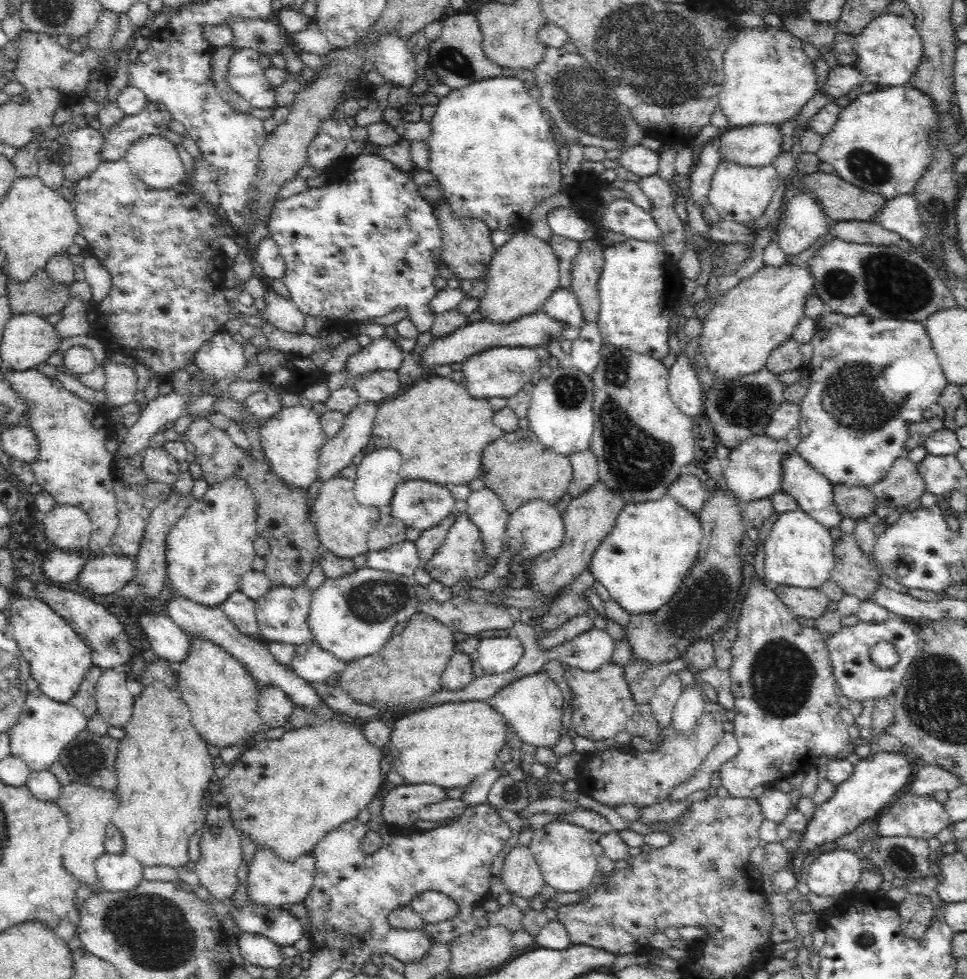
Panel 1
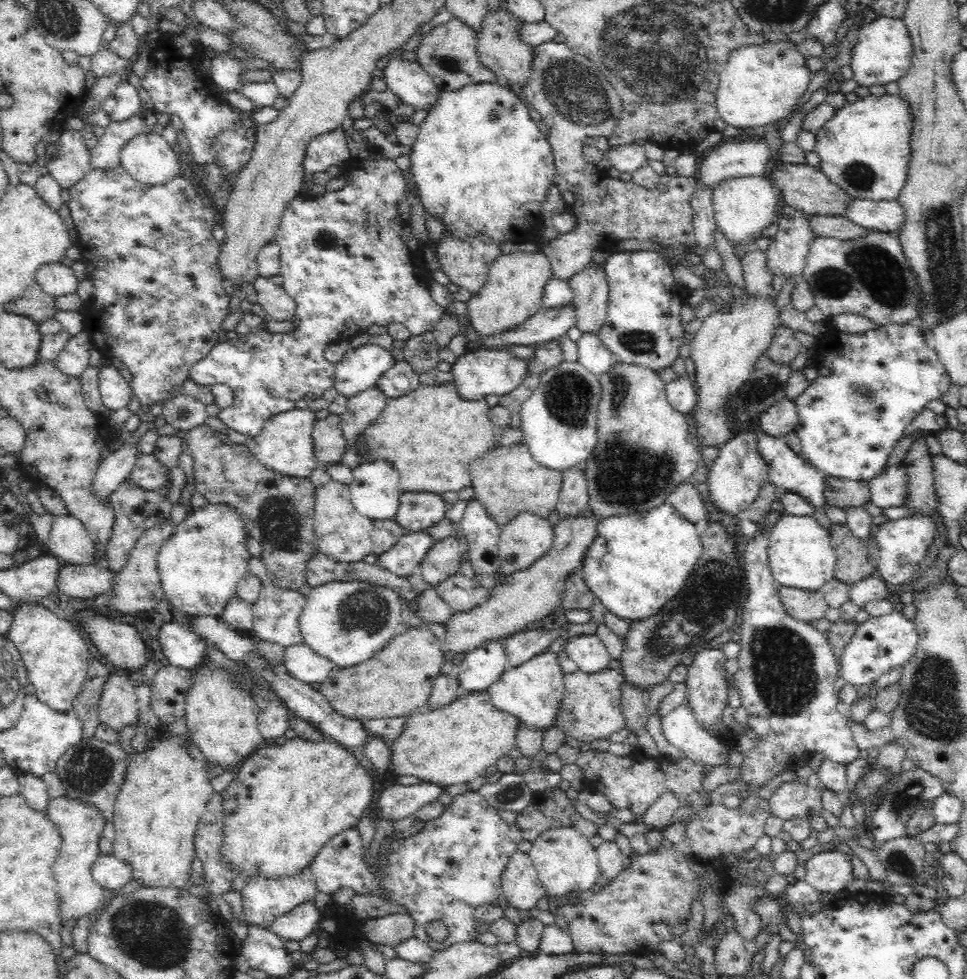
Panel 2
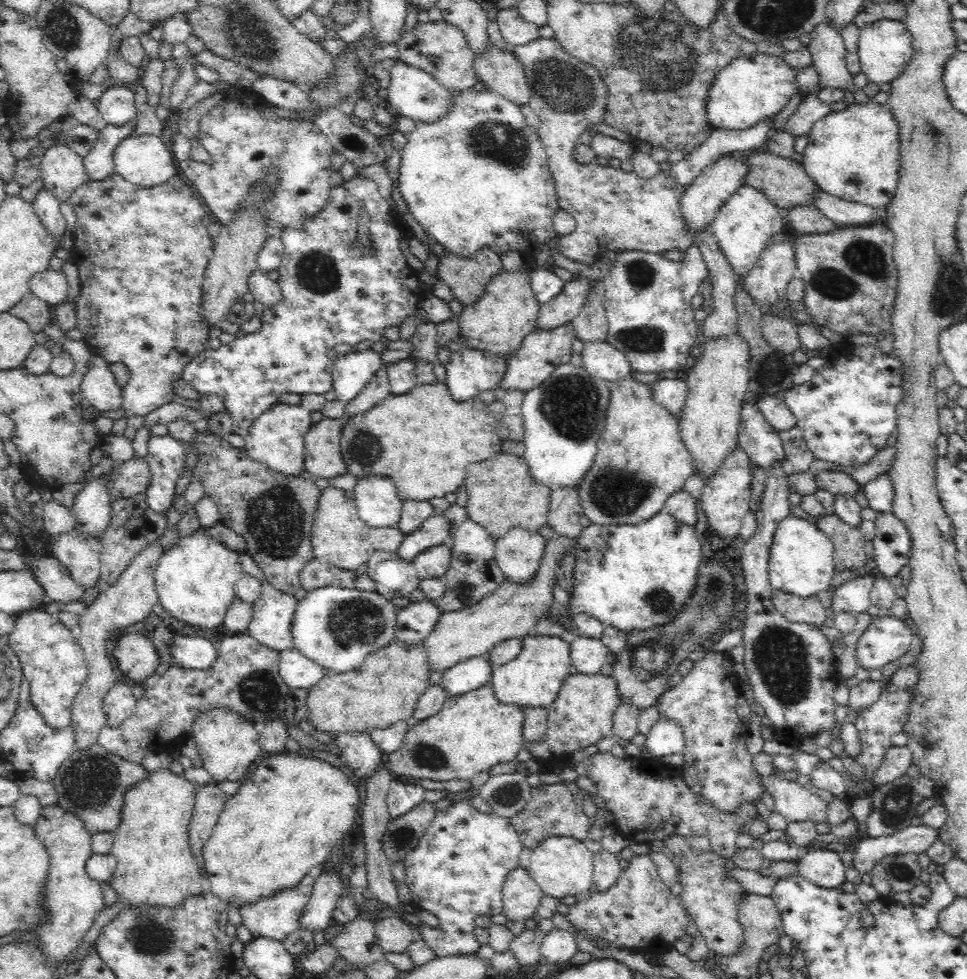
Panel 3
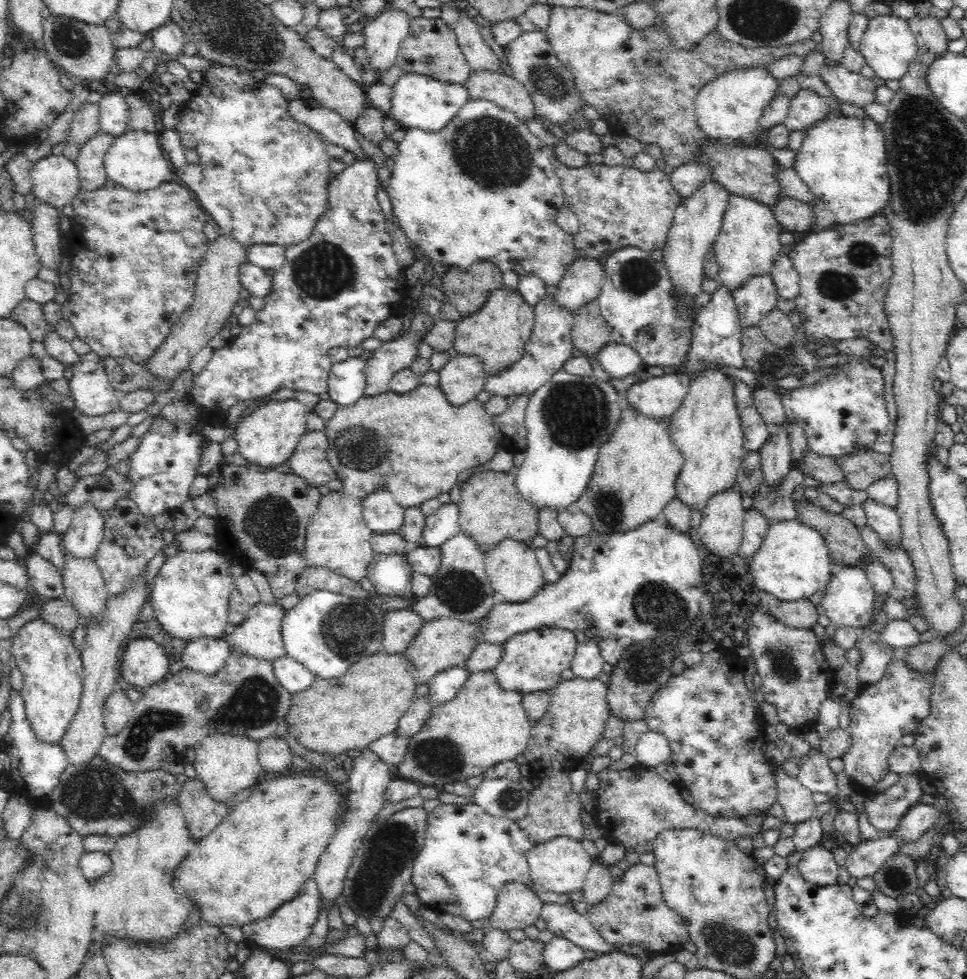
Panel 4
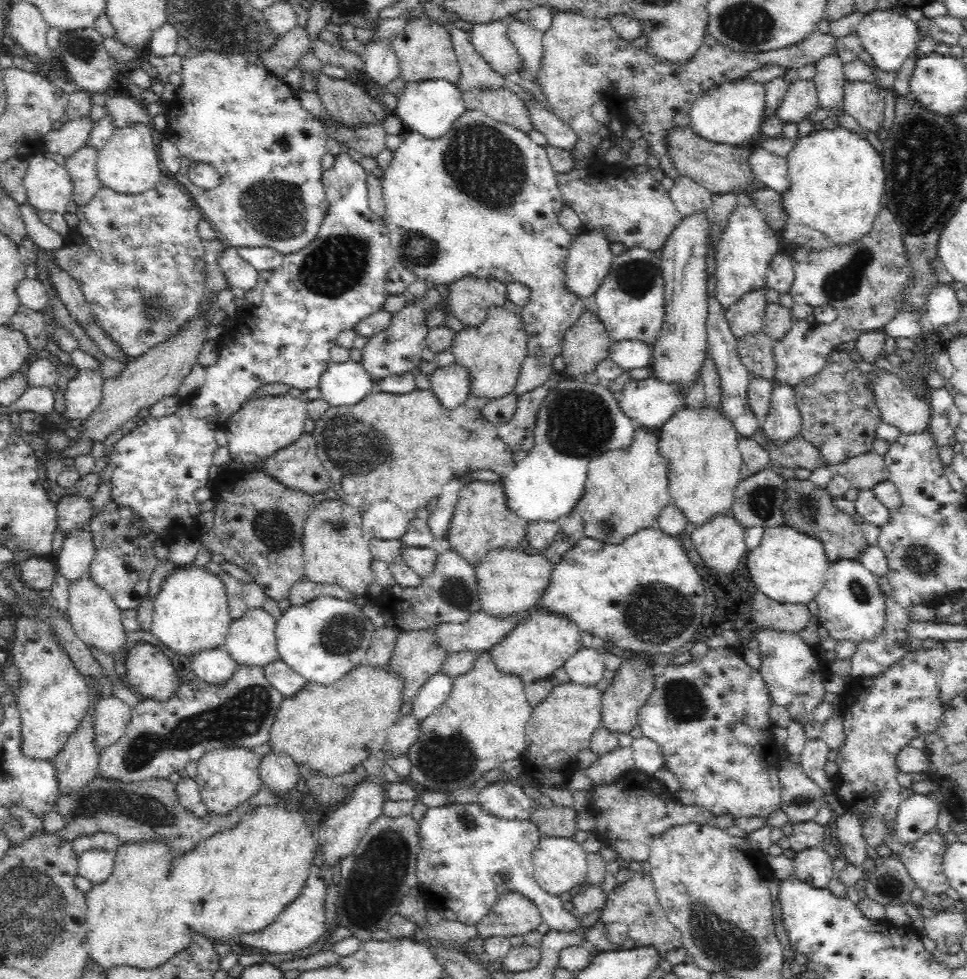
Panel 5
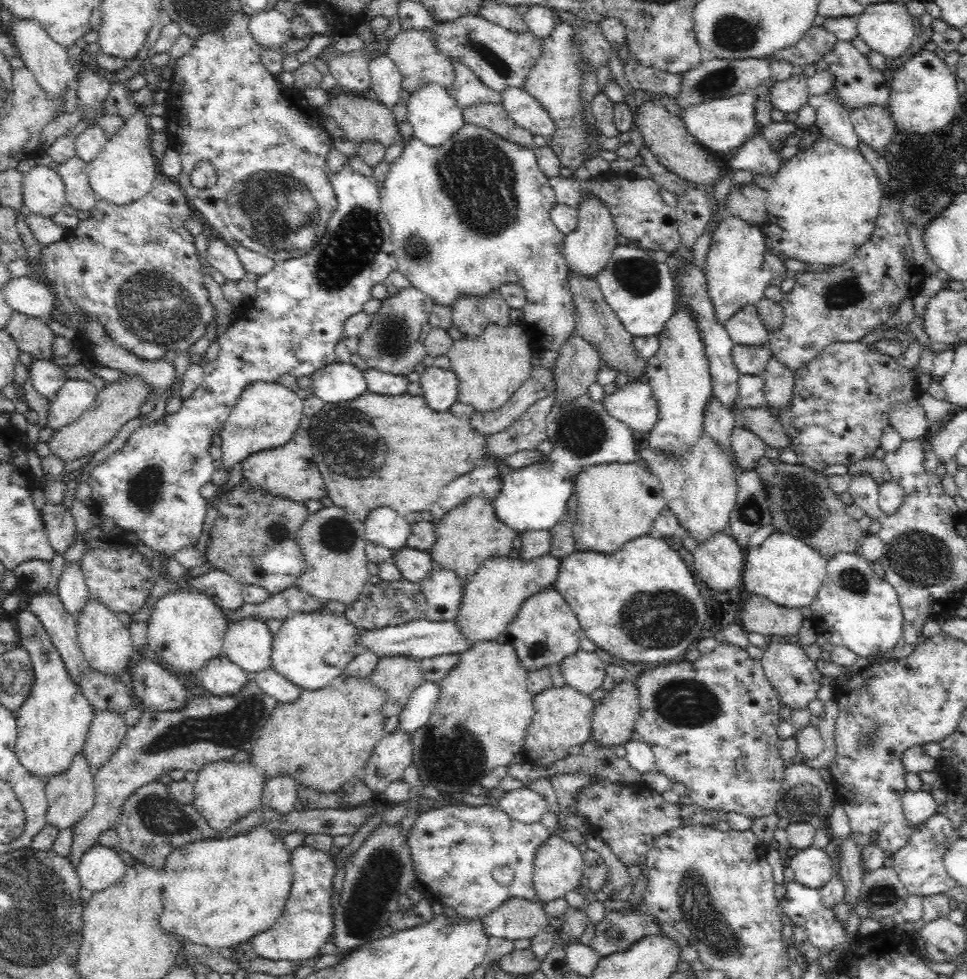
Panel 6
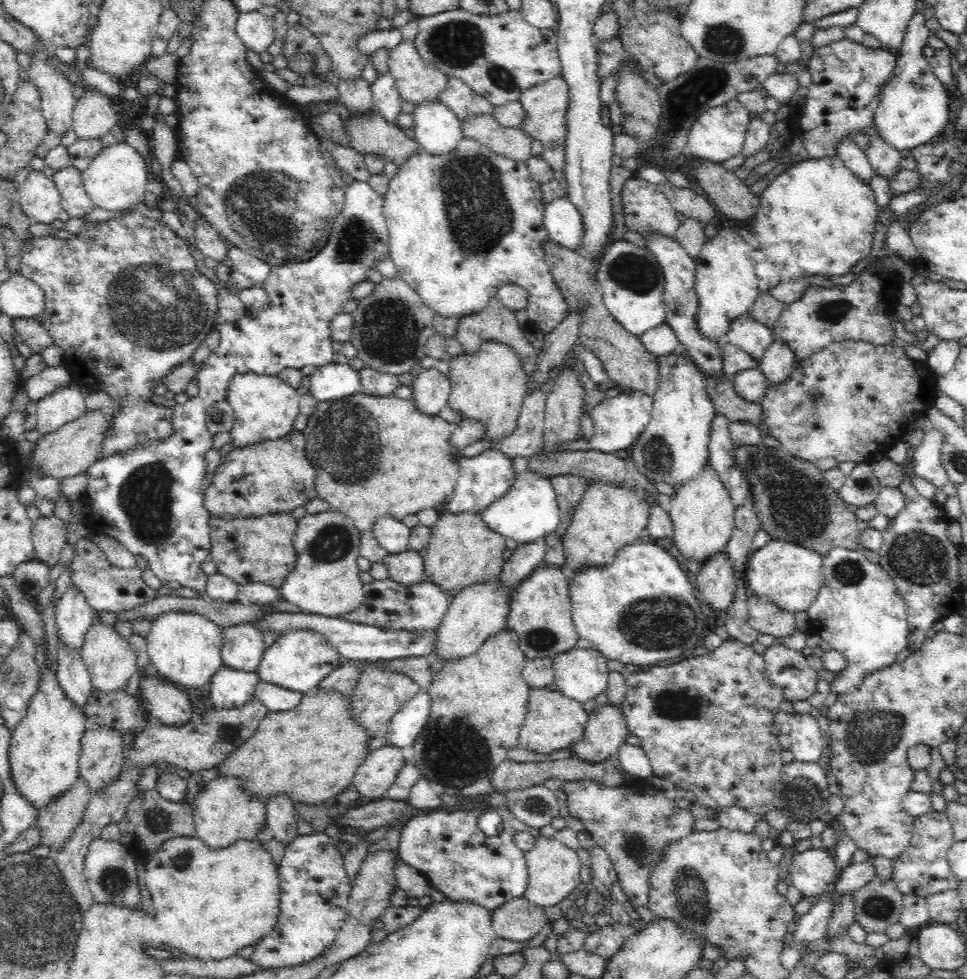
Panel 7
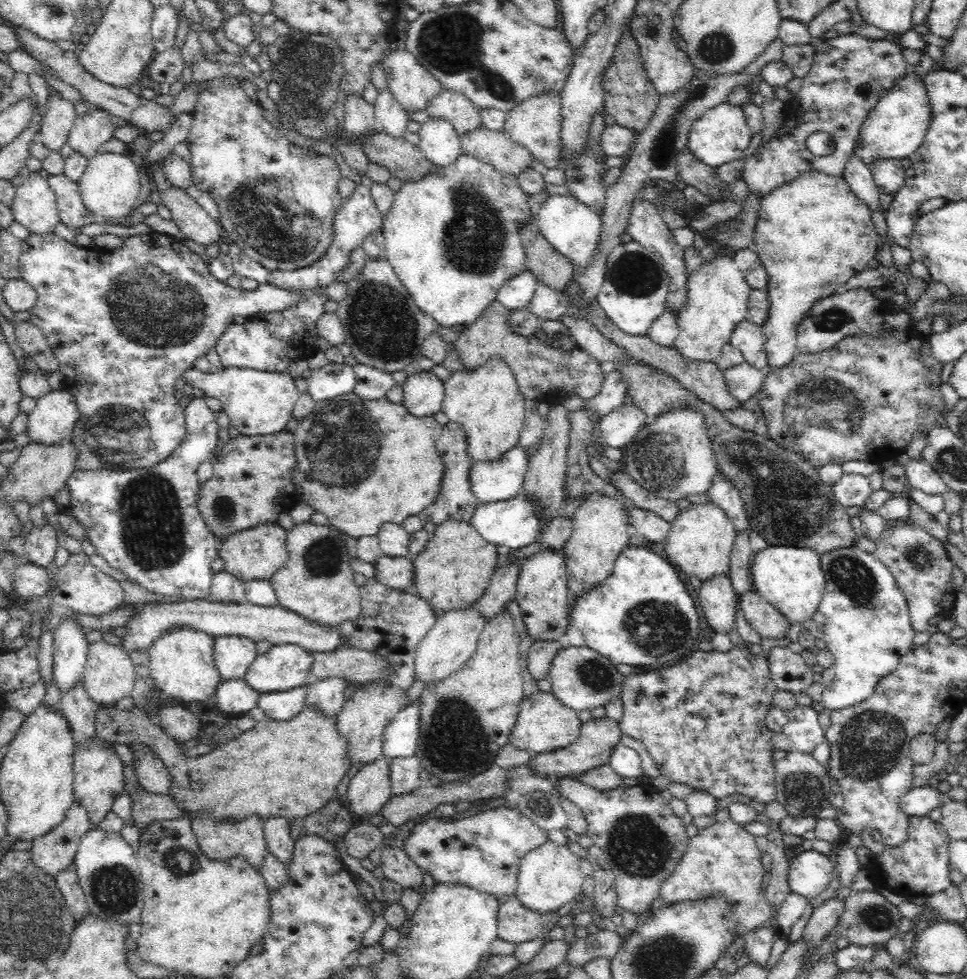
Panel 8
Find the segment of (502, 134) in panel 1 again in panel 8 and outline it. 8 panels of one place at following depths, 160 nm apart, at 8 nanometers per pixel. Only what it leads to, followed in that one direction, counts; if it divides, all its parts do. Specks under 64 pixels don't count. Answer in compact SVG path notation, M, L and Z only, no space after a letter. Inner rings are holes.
M461 153L456 157L455 161L452 161L449 165L438 165L435 169L432 169L429 173L421 176L419 179L414 177L406 177L401 180L400 188L393 192L393 203L390 210L384 215L384 222L382 228L382 234L385 238L387 262L390 267L394 269L394 272L398 275L398 278L408 292L414 297L416 305L424 311L424 313L434 317L437 323L446 327L451 327L459 324L470 324L474 322L485 310L485 308L497 298L500 287L514 276L528 272L527 266L527 254L526 247L522 243L522 228L530 222L535 222L537 218L534 218L532 214L532 207L528 204L528 198L530 195L522 189L520 181L518 181L518 175L506 175L496 169L494 164L484 163L480 161L478 157L472 155L472 153ZM537 281L535 293L528 306L529 312L542 322L545 320L560 320L569 312L571 306L568 296L556 289Z

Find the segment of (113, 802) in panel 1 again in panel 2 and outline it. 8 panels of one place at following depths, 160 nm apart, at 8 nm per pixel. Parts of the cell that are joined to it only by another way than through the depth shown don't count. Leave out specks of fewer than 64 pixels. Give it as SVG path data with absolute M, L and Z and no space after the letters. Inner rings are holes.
M66 794L51 799L45 810L62 833L62 846L52 865L52 872L62 899L62 924L72 924L81 917L98 911L105 902L104 890L94 880L91 870L95 860L101 855L99 842L107 823L106 817L102 809L92 801L81 801Z

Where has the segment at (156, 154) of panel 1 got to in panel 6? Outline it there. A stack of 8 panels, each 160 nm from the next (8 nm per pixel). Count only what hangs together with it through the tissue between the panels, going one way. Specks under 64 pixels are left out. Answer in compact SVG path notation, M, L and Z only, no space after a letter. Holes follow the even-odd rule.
M147 107L125 120L124 126L108 139L100 154L88 163L88 180L98 199L116 204L128 204L138 200L152 188L158 174L158 160L150 147L152 130L145 114Z

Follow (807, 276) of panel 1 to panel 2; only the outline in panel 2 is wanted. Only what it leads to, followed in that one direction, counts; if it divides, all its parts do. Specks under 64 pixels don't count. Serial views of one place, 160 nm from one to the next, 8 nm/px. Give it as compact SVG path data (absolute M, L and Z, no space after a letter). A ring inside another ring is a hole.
M730 284L732 290L732 300L734 306L732 308L719 308L704 318L702 326L690 336L688 341L690 345L690 358L695 364L695 373L692 376L695 381L696 392L698 394L698 402L694 413L690 415L691 428L695 437L701 440L701 444L705 447L721 447L736 435L732 431L731 422L727 420L727 414L723 410L725 402L730 400L731 396L750 378L752 372L755 371L758 358L765 354L776 336L776 332L783 328L780 314L782 310L778 308L778 300L774 295L752 295L748 293L745 287Z

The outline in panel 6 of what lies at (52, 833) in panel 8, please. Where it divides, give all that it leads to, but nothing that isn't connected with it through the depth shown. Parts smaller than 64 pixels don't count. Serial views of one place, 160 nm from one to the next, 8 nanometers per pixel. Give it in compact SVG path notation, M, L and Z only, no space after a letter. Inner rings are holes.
M78 751L62 772L52 773L46 779L46 799L48 799L46 822L60 827L60 830L72 829L93 808L95 802L94 775L86 755L83 751Z

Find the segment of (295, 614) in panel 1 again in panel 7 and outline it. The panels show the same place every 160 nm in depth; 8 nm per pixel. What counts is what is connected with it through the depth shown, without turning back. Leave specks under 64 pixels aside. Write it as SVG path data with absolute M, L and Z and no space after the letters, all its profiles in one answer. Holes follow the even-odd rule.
M253 624L223 627L221 657L224 665L256 673L266 646L262 629Z

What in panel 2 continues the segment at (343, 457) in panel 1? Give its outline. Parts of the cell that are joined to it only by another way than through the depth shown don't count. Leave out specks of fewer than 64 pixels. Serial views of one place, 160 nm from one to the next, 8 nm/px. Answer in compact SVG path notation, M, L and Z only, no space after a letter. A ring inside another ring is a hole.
M372 387L348 399L346 410L340 415L341 431L347 444L352 448L359 442L364 430L380 416L387 399L379 390Z

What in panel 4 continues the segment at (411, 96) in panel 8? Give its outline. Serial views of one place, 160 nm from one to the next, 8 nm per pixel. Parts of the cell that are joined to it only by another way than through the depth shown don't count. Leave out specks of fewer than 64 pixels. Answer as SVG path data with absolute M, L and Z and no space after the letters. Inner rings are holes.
M421 16L411 19L406 37L398 50L396 60L402 72L423 74L445 83L466 84L466 80L473 73L472 69L460 49L456 33L440 17L428 19Z

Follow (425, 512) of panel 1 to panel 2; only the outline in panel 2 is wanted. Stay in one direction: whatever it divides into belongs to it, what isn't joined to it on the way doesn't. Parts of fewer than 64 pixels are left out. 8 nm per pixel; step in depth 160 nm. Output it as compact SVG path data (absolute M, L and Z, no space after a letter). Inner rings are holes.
M404 492L395 521L406 532L426 532L445 518L448 503L436 492Z

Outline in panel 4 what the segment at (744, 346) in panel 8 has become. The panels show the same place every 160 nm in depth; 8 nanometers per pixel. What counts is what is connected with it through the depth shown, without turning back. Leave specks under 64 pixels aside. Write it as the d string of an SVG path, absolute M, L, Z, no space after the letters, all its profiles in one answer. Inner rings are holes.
M770 272L748 277L733 290L732 296L742 328L758 325L764 315L776 308L779 297Z

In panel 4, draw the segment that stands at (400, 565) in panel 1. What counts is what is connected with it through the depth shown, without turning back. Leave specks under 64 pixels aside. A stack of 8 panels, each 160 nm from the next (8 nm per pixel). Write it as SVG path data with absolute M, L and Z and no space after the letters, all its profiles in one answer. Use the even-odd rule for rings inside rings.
M453 502L443 505L440 510L428 516L422 538L416 546L438 548L452 538L460 529L459 508Z

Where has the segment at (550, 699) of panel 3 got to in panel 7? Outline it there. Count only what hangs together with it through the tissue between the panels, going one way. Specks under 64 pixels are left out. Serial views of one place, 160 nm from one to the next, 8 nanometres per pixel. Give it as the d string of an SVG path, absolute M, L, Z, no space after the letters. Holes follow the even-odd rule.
M540 566L516 587L505 626L519 639L519 649L527 660L554 658L576 647L579 636L572 620L567 573L555 566Z

